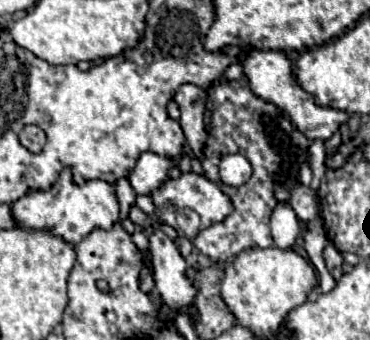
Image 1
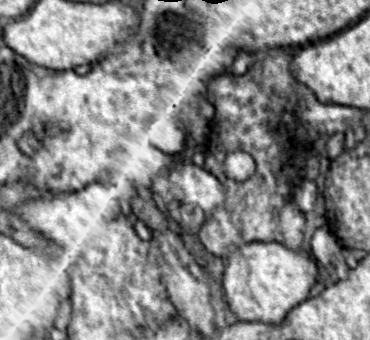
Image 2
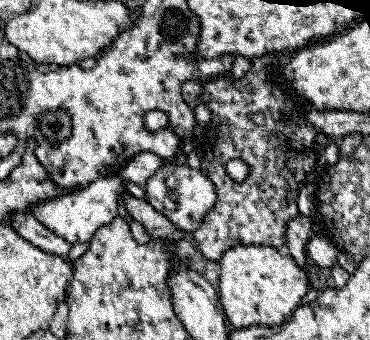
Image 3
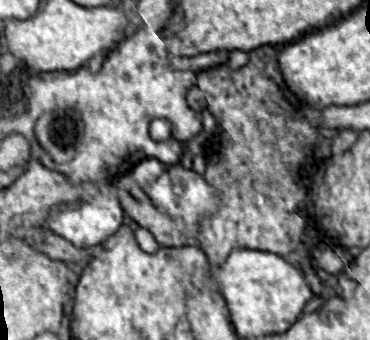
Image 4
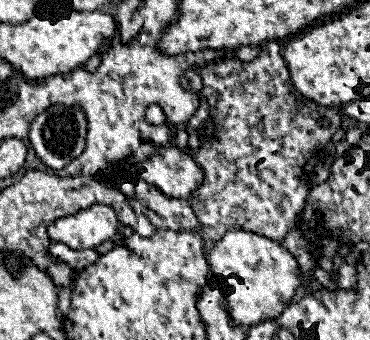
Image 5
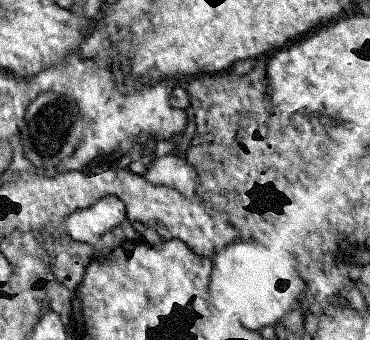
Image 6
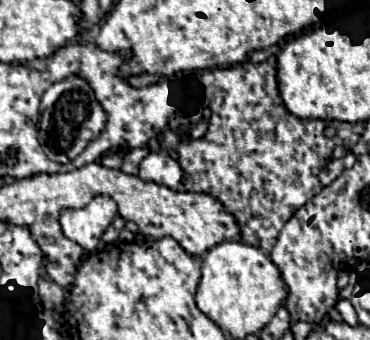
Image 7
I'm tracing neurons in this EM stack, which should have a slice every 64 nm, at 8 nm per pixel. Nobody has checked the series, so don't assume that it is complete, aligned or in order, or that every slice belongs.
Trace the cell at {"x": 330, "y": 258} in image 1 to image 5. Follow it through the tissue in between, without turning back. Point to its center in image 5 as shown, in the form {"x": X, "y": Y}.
{"x": 346, "y": 276}

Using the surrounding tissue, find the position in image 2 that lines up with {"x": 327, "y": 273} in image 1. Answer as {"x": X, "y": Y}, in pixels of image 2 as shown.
{"x": 330, "y": 268}

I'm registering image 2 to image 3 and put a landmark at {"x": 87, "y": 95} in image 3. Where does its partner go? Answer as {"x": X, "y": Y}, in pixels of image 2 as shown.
{"x": 84, "y": 100}

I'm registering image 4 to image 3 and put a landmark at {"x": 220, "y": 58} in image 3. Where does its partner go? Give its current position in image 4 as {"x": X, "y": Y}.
{"x": 215, "y": 52}

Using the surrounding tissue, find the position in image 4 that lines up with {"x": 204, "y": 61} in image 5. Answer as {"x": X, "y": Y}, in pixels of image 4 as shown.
{"x": 199, "y": 66}

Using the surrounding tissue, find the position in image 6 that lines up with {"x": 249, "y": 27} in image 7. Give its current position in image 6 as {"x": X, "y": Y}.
{"x": 236, "y": 35}

